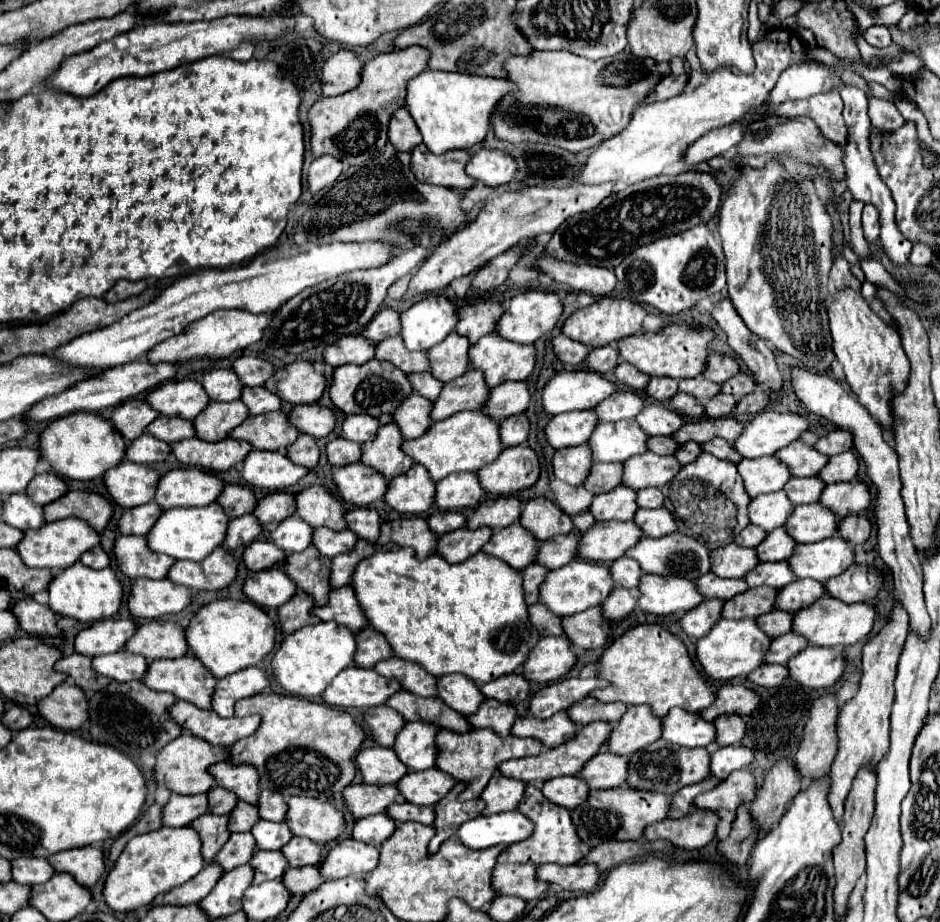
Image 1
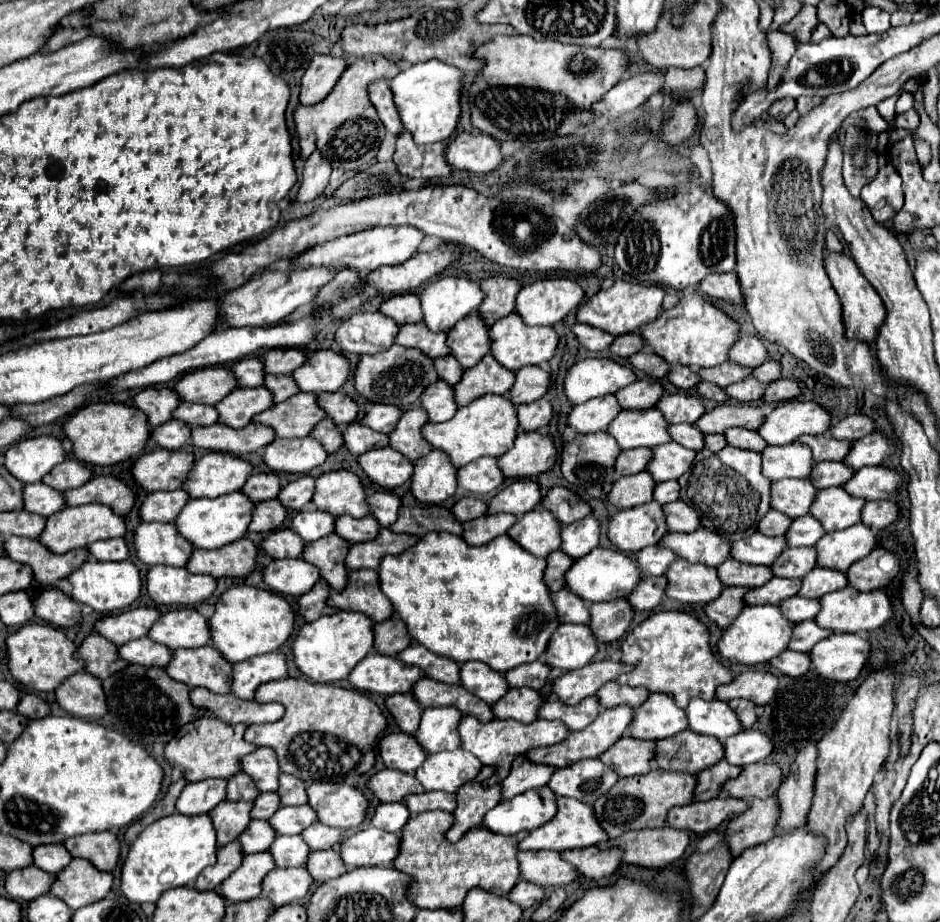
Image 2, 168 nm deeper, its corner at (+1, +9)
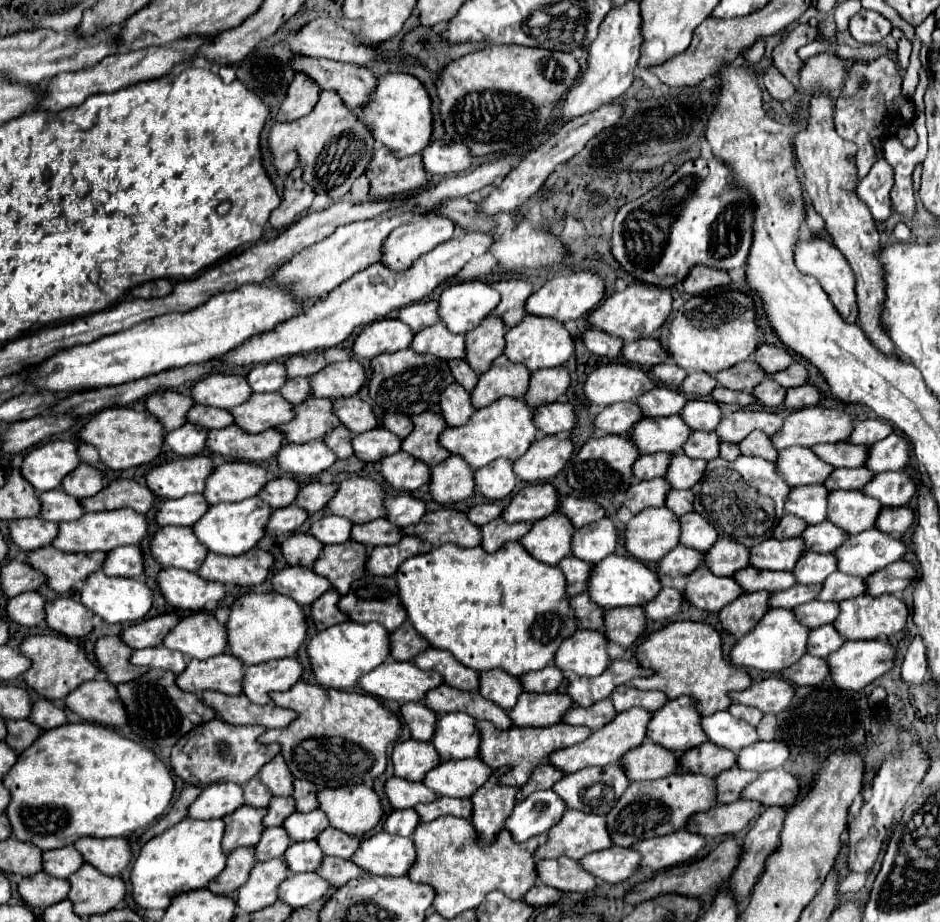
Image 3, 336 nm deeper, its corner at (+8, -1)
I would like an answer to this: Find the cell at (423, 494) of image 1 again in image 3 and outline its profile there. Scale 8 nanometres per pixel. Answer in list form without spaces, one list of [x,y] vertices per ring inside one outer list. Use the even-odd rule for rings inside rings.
[[[450,456],[430,468],[428,492],[438,504],[456,504],[474,492],[474,472],[460,456]]]

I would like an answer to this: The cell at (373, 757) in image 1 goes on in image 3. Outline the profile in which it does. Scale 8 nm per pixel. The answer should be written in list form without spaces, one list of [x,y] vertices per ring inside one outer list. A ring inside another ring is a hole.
[[[406,740],[406,742],[398,742],[392,750],[394,774],[410,782],[420,782],[424,774],[430,768],[434,768],[438,762],[440,756],[430,742]]]

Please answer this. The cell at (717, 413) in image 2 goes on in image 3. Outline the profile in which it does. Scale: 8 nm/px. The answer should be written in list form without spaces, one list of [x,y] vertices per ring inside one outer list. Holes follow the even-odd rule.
[[[740,408],[732,414],[726,414],[718,428],[714,430],[722,442],[740,442],[752,430],[762,430],[764,434],[772,436],[782,426],[782,416],[774,410],[766,408]]]

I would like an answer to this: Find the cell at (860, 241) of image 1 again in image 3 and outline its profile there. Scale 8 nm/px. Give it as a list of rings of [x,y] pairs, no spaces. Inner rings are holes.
[[[872,60],[870,64],[854,64],[850,68],[850,76],[846,78],[840,96],[836,98],[836,116],[834,116],[836,132],[840,138],[850,140],[858,146],[856,152],[858,180],[862,180],[870,172],[870,166],[876,162],[876,150],[872,148],[870,140],[880,138],[884,134],[894,134],[886,132],[884,118],[890,116],[890,106],[894,104],[894,100],[900,98],[900,86],[902,76],[898,74],[898,68],[892,60]]]

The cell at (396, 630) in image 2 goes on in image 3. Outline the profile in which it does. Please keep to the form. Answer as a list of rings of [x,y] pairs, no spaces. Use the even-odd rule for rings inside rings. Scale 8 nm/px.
[[[404,622],[402,626],[398,626],[398,630],[390,634],[390,656],[394,660],[400,660],[400,662],[412,660],[418,652],[426,648],[428,648],[426,640],[418,636],[418,632],[410,622]]]

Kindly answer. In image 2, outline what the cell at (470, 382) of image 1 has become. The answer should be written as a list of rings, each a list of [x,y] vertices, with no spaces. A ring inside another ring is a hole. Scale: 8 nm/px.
[[[487,354],[477,366],[465,370],[461,382],[455,384],[457,404],[459,404],[459,406],[467,406],[467,404],[471,404],[475,398],[485,396],[485,394],[489,394],[489,392],[493,392],[493,394],[507,394],[513,384],[515,384],[515,372],[509,370],[509,368],[503,368],[491,354]]]

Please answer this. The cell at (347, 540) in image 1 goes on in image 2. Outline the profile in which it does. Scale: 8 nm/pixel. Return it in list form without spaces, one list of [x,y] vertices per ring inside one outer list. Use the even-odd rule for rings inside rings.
[[[341,516],[337,518],[337,534],[345,536],[351,544],[373,540],[381,530],[381,524],[373,516],[365,518],[353,518],[353,516]]]

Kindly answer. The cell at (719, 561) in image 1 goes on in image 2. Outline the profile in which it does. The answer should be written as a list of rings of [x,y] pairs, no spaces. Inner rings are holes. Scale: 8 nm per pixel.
[[[755,532],[749,538],[733,542],[731,558],[745,560],[749,564],[773,564],[785,548],[787,548],[785,536],[771,538],[761,532]]]

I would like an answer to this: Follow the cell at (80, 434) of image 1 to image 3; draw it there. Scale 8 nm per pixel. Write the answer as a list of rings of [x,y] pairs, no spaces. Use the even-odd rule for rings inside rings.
[[[106,408],[94,414],[80,430],[80,440],[92,444],[100,452],[100,462],[110,470],[124,470],[152,462],[160,454],[162,438],[162,424],[146,410],[136,412],[132,408]]]

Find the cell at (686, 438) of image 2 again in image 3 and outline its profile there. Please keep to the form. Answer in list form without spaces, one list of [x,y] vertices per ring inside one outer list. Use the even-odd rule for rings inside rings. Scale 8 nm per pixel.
[[[692,432],[690,438],[684,442],[682,452],[690,458],[708,456],[706,460],[710,460],[710,456],[718,456],[718,444],[720,440],[714,432]]]

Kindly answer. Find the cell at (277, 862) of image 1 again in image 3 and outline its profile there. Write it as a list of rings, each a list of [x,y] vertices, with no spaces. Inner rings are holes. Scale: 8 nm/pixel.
[[[314,840],[294,842],[284,852],[284,862],[286,862],[286,866],[292,874],[314,872],[320,866],[322,858],[324,858],[324,854],[322,854],[320,846]]]

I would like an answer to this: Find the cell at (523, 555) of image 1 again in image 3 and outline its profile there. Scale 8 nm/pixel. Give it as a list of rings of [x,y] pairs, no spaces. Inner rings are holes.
[[[554,512],[548,514],[548,518],[542,518],[542,522],[534,522],[530,532],[518,542],[532,558],[556,566],[564,556],[570,554],[572,534],[572,522],[562,512]]]

